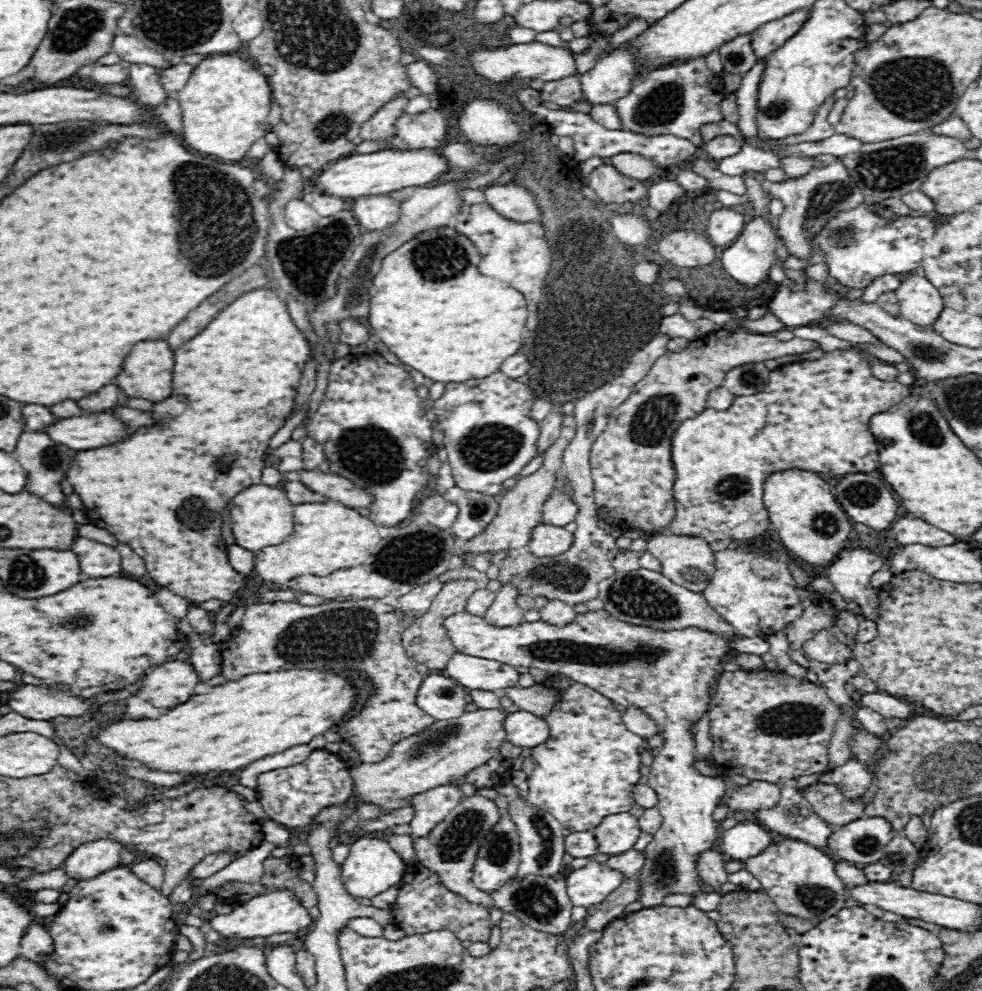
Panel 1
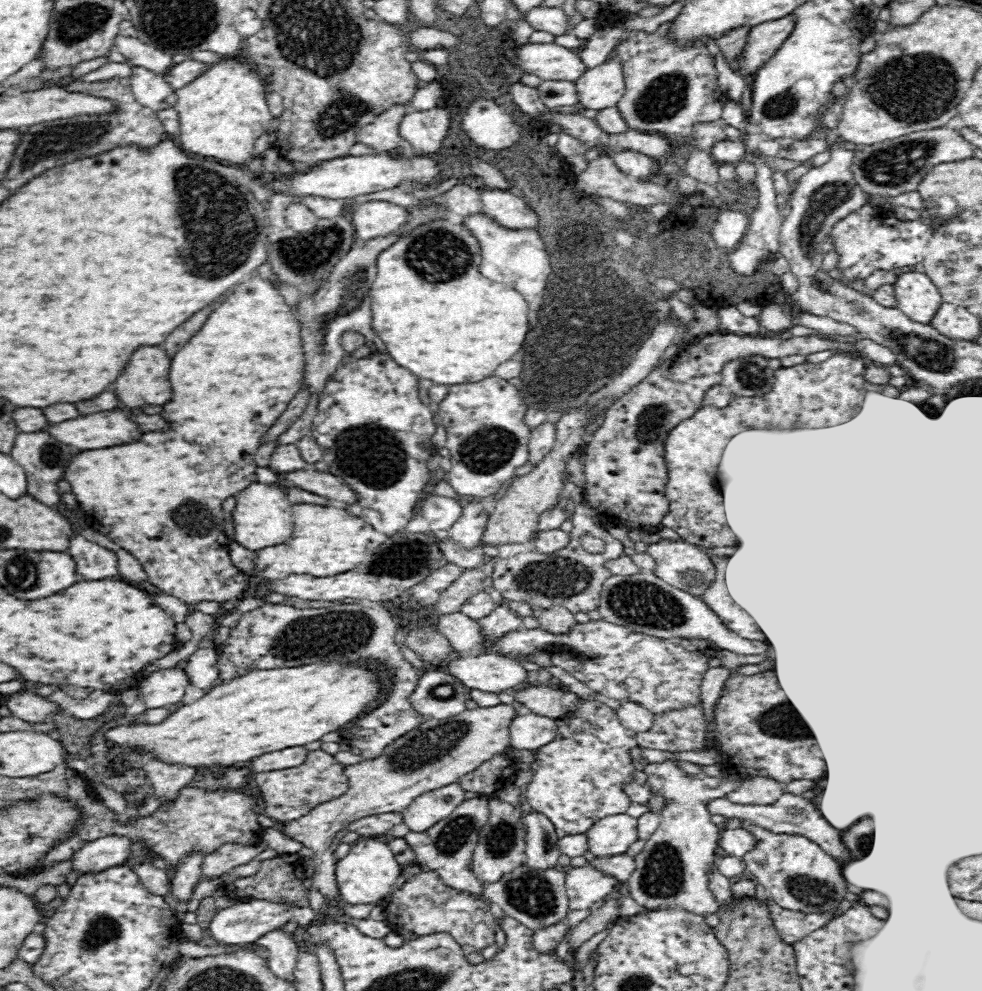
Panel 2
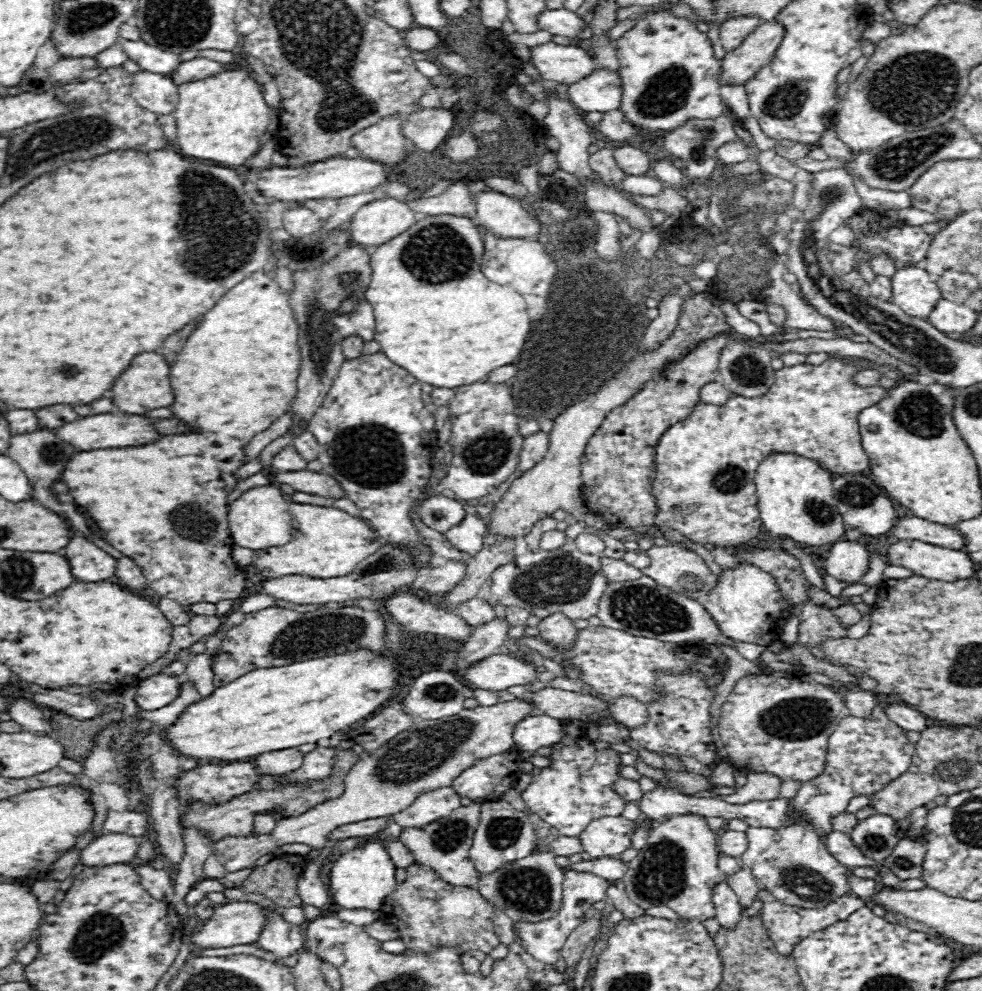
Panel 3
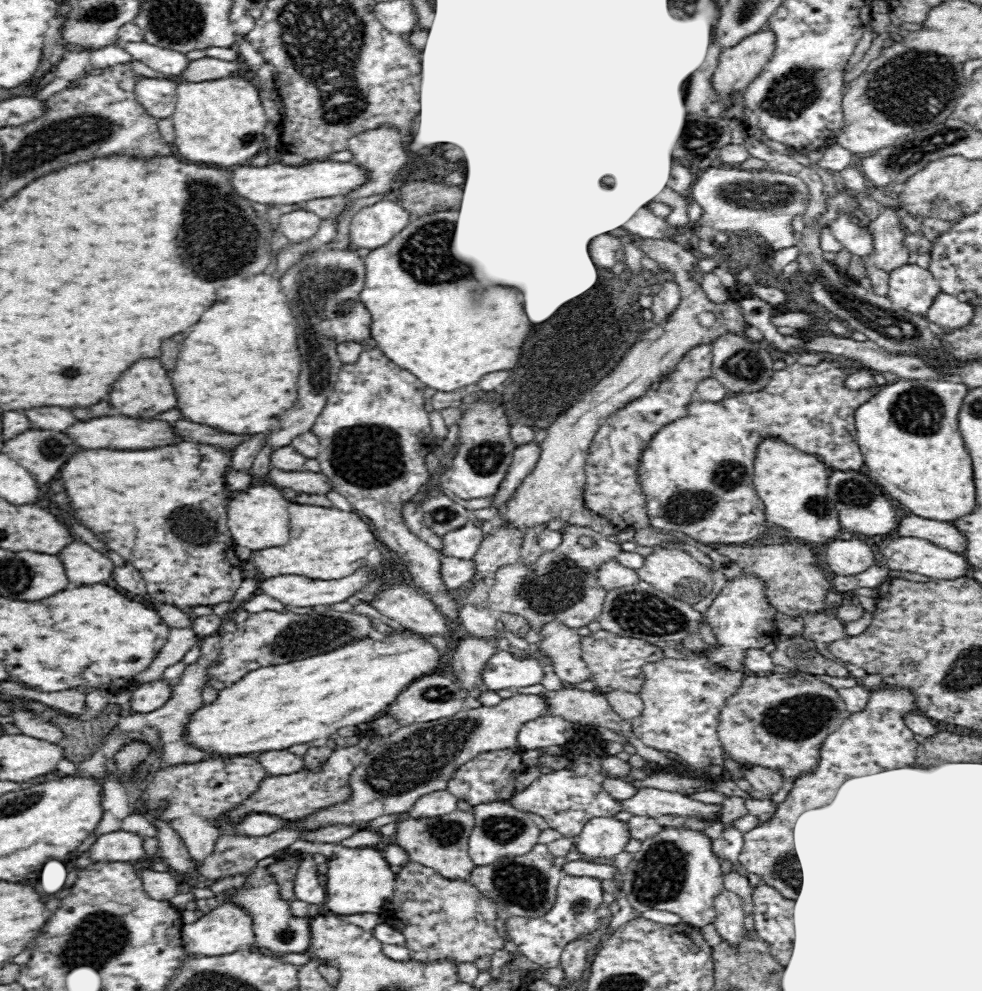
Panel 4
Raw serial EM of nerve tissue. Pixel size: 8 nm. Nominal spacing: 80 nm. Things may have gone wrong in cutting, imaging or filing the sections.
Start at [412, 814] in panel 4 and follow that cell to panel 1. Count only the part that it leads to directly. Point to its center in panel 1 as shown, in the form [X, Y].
[432, 807]

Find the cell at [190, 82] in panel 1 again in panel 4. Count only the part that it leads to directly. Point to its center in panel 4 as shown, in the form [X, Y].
[223, 122]

